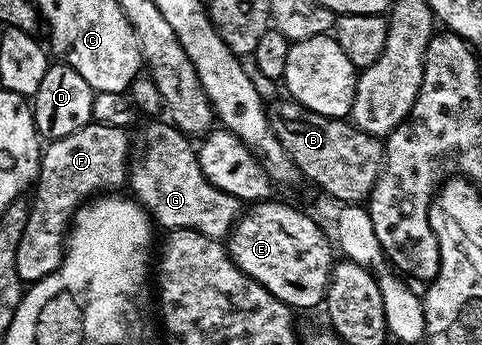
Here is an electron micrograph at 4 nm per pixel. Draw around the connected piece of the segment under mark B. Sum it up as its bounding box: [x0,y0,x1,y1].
[268,98,385,205]

